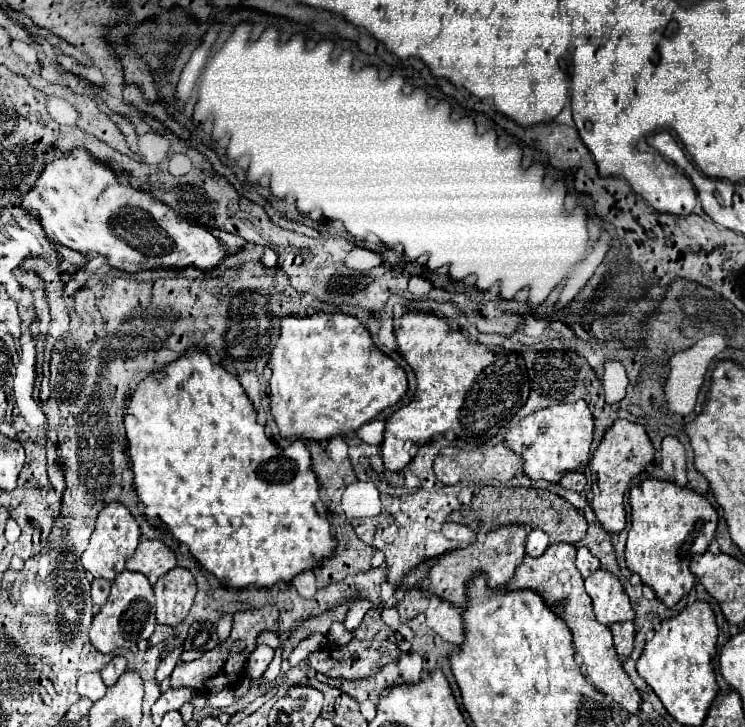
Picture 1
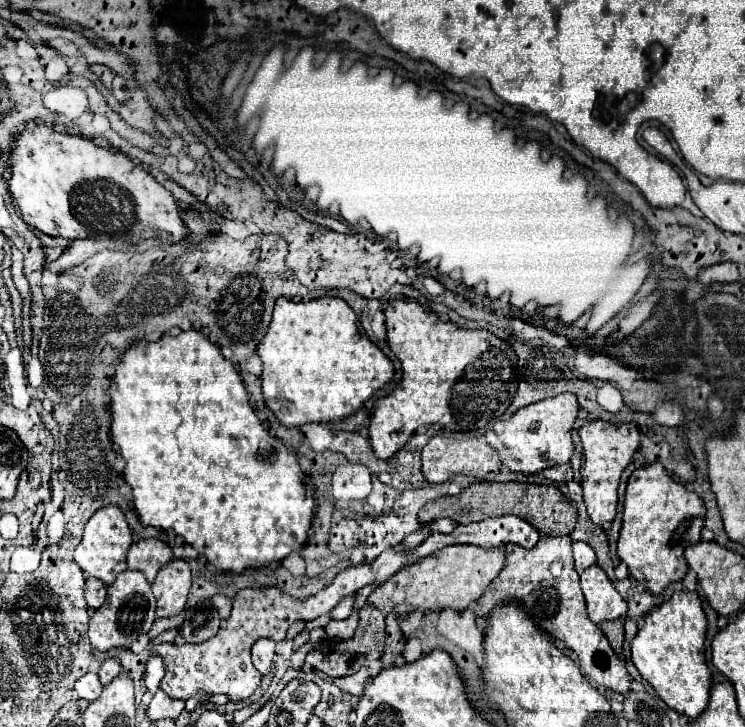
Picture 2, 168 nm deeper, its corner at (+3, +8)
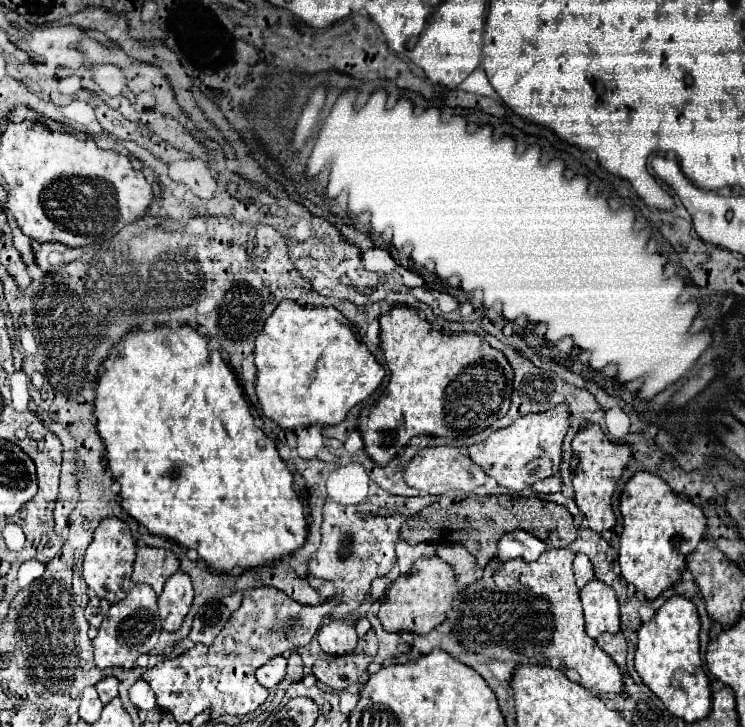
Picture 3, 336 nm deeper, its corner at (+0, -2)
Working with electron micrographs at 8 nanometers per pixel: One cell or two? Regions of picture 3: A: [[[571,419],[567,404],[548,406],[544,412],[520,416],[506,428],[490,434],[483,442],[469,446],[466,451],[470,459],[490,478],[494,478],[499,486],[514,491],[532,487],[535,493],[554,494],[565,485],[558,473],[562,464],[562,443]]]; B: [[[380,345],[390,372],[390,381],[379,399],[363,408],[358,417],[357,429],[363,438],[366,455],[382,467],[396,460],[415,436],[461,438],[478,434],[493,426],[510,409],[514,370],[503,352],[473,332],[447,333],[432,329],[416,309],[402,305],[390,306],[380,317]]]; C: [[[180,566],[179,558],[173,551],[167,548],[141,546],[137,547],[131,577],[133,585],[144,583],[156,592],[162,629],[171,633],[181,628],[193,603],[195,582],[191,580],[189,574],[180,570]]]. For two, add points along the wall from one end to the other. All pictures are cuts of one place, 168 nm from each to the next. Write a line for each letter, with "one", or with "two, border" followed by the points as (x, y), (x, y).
A: two, border (557, 474), (537, 480), (530, 486)
B: one
C: two, border (180, 570), (176, 571), (166, 580), (159, 595)

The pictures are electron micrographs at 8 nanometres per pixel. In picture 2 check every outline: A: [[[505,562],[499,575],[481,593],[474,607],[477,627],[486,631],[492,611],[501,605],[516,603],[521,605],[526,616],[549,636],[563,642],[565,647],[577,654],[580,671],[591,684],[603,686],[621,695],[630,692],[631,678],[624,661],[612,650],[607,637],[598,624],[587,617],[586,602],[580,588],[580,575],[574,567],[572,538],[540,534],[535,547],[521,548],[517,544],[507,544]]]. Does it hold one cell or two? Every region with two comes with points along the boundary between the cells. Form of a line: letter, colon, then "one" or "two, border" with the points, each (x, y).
A: one

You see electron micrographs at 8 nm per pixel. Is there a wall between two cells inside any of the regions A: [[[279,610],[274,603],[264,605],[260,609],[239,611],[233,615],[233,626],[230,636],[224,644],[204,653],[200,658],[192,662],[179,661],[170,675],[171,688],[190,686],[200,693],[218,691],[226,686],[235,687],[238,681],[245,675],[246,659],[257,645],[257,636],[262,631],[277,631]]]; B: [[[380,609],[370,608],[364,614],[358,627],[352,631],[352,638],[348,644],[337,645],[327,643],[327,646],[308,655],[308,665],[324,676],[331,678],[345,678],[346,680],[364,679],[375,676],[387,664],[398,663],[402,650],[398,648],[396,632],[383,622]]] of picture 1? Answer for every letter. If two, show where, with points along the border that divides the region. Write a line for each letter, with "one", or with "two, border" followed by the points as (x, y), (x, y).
A: one
B: one

